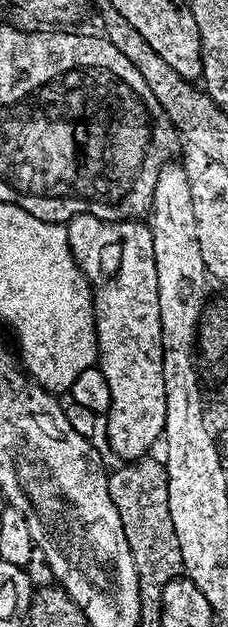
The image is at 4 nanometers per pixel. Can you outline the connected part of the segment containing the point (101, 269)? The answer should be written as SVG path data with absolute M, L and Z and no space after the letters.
M77 215L72 221L66 222L67 242L71 248L73 259L79 265L79 270L85 275L85 279L91 285L91 298L95 304L95 344L97 346L97 368L105 375L105 383L109 383L109 395L111 396L111 408L105 414L107 420L107 445L123 457L124 462L140 460L152 452L155 444L160 444L163 428L165 427L165 371L163 370L163 340L161 339L161 303L157 303L157 263L153 263L153 235L150 224L142 220L134 221L102 221L93 215Z

